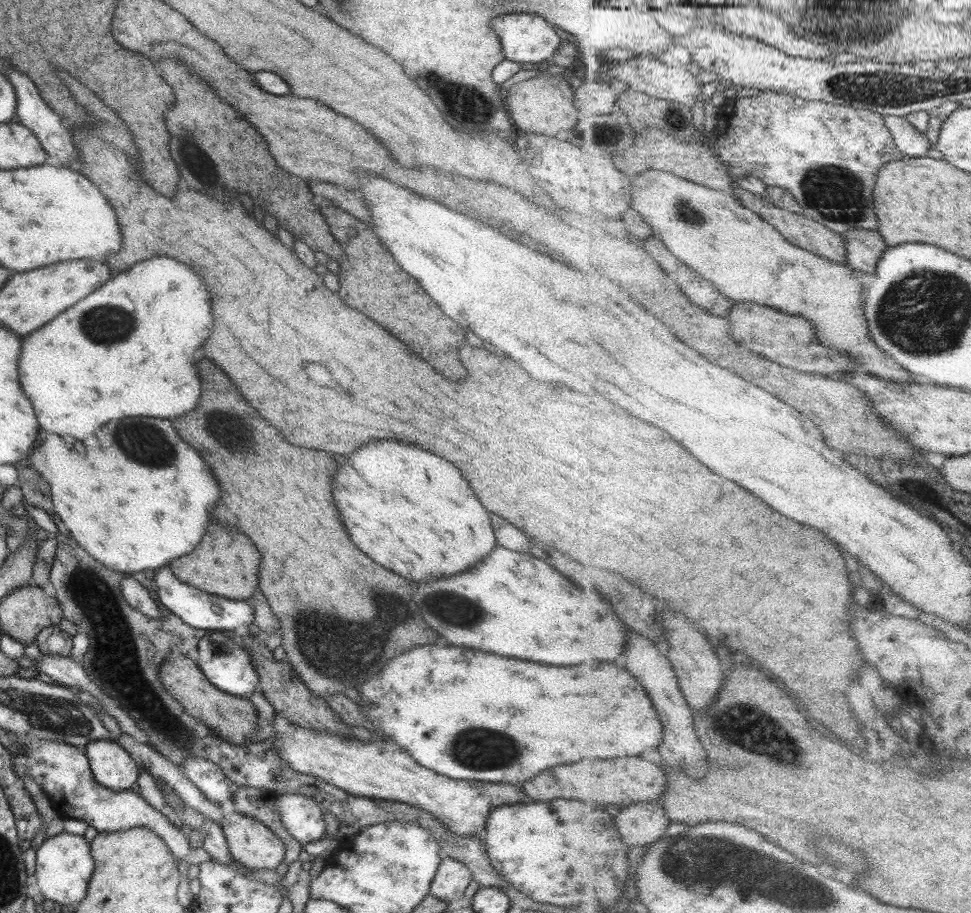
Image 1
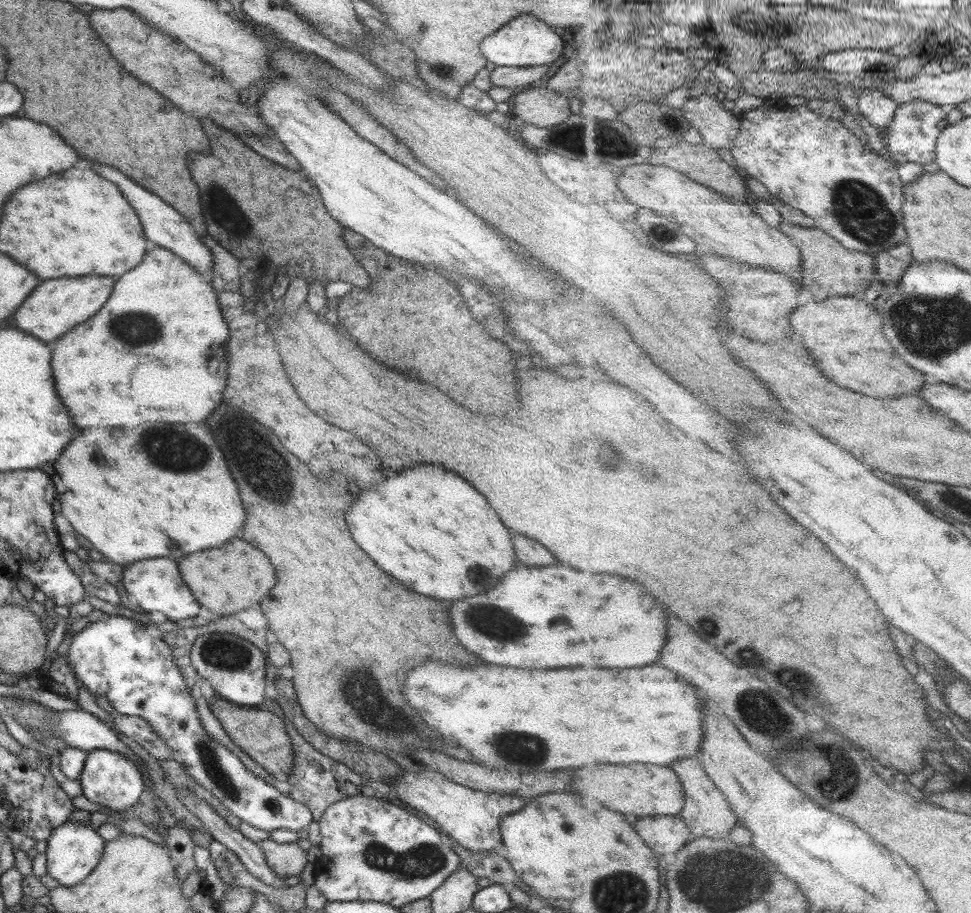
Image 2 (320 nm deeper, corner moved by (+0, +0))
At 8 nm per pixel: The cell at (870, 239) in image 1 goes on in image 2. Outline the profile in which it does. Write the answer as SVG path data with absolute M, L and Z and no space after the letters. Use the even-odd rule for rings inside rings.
M898 244L889 250L875 254L876 278L881 279L888 287L898 286L906 276L907 269L915 263L911 248L907 244Z

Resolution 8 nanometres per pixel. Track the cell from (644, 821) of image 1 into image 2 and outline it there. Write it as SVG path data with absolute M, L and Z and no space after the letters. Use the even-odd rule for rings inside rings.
M681 815L639 817L634 826L656 853L668 859L694 839Z

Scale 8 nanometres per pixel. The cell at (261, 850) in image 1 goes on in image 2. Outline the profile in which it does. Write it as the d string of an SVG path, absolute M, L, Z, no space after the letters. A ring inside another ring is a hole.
M270 839L257 842L261 852L265 857L267 866L282 878L289 876L298 877L307 864L306 851L302 850L296 842L294 843L275 843Z

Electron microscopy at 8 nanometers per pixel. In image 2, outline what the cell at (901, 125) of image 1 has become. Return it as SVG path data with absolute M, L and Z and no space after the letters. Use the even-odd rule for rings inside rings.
M881 89L863 91L856 98L856 104L870 124L878 131L883 131L883 134L887 134L887 128L891 126L893 115L899 108L898 102Z

